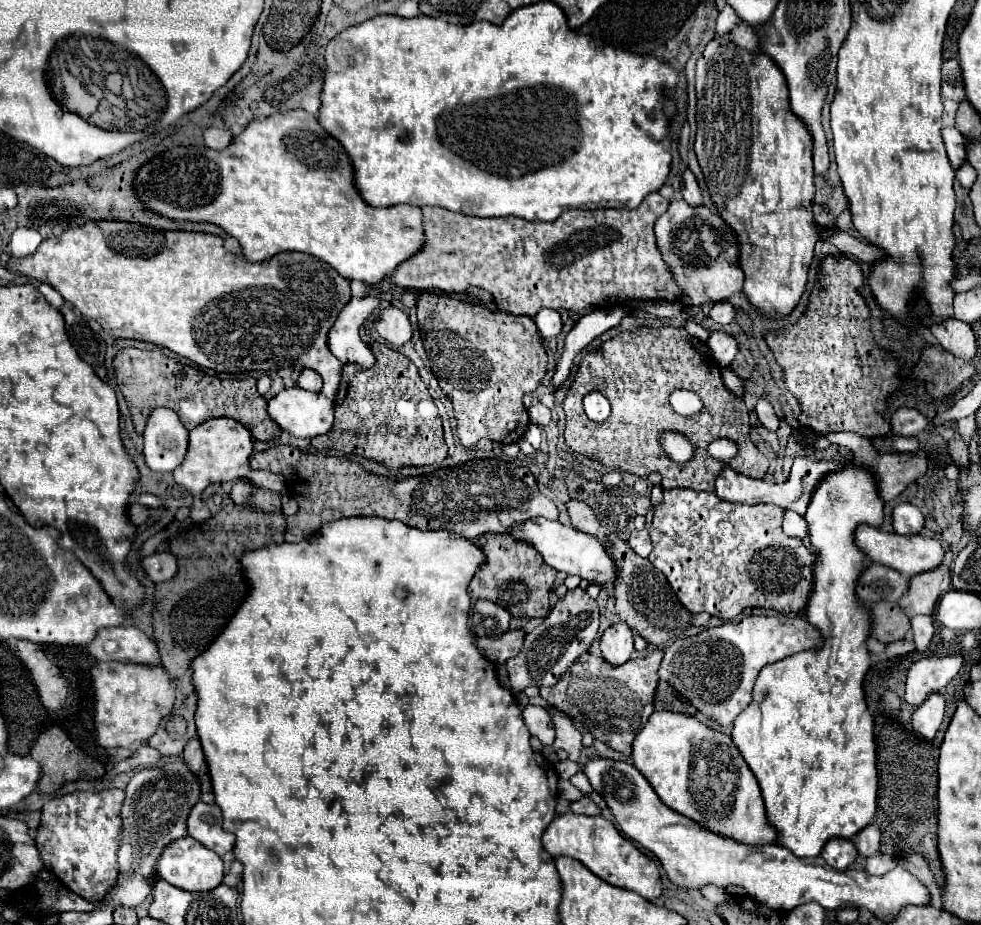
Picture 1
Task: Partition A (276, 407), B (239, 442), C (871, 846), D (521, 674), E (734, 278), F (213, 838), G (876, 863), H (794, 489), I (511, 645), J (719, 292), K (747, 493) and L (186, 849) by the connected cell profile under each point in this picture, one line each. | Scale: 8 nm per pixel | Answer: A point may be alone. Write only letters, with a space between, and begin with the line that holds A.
A
B
C
D
E J
F
G
H K
I
L

